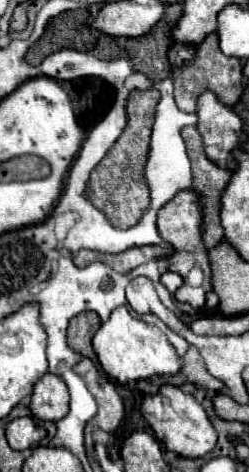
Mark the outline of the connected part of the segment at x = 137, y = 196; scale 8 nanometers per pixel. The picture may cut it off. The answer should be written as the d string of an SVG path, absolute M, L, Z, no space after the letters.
M157 88L133 90L129 94L129 102L127 102L129 124L127 124L125 132L121 134L121 138L111 148L109 156L105 156L105 160L93 170L91 180L89 180L89 188L87 188L89 198L93 200L93 204L97 204L97 208L101 208L109 216L111 224L121 230L135 226L143 218L145 210L151 204L149 186L145 180L145 164L147 164L151 128L155 122L159 98L161 98L161 94Z

